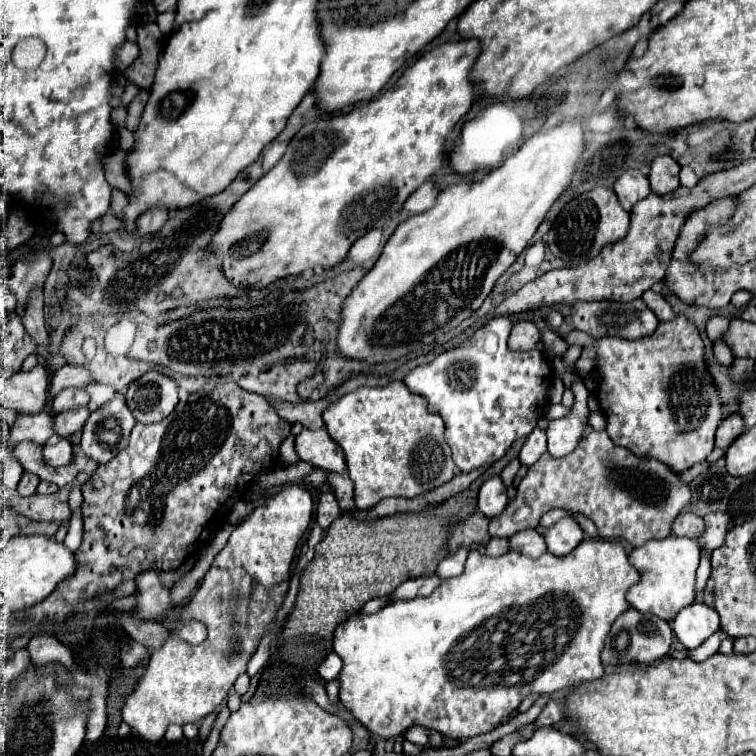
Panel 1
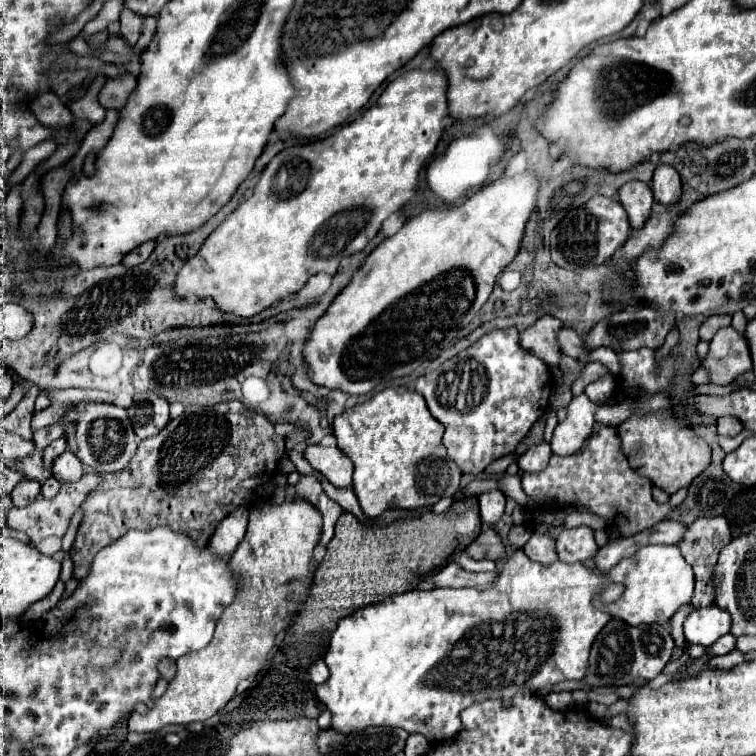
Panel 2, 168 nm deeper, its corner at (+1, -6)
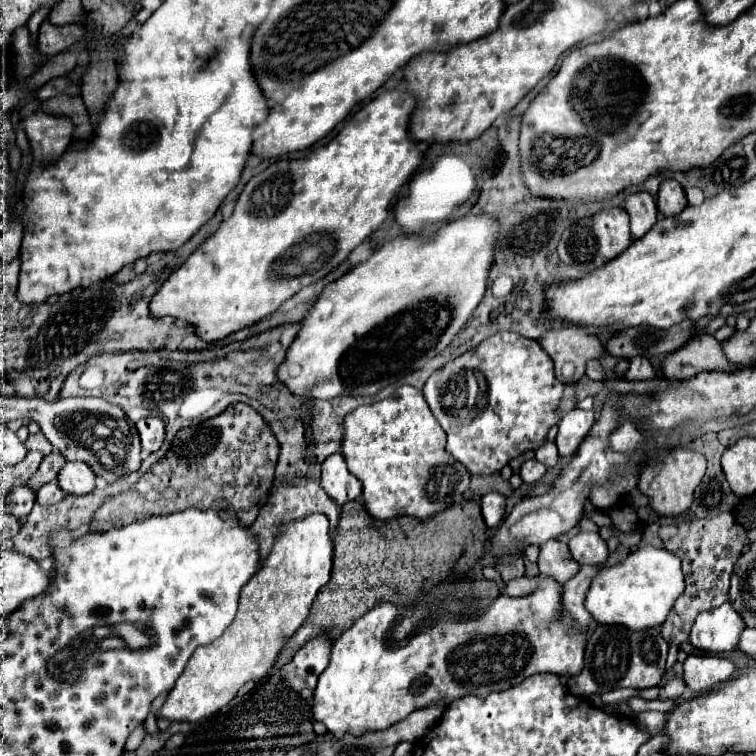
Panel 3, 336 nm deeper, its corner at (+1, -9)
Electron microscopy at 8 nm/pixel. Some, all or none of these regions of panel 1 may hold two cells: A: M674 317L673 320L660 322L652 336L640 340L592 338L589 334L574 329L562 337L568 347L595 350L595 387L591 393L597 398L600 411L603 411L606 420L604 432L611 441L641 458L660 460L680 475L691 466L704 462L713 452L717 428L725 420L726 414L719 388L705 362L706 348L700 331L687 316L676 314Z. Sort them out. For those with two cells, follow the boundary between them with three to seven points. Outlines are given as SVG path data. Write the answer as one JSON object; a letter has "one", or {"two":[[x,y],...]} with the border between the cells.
{"A":"one"}

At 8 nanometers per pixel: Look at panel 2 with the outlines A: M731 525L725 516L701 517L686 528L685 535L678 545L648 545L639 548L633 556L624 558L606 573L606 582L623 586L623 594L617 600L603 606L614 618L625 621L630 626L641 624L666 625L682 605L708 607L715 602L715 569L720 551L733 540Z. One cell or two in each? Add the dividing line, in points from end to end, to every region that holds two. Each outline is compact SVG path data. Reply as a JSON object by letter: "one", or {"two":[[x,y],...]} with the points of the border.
{"A":{"two":[[677,545],[693,573],[694,586],[689,599],[689,605]]}}

